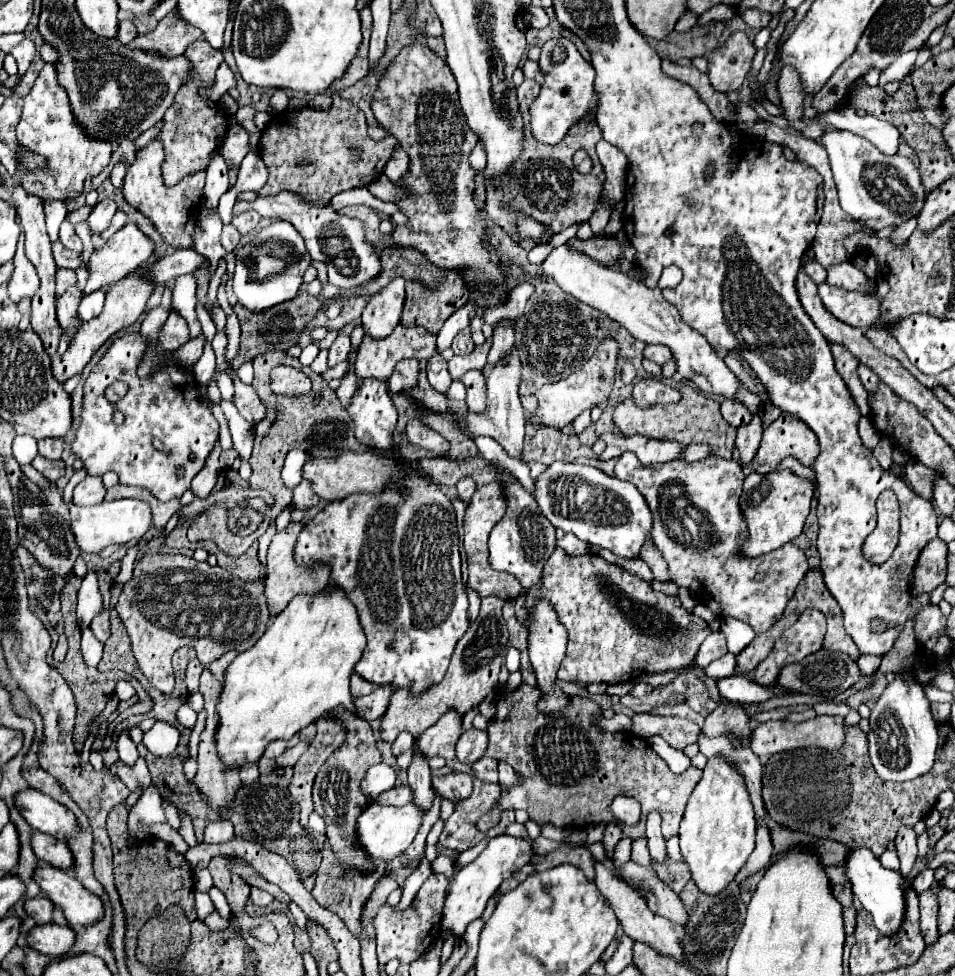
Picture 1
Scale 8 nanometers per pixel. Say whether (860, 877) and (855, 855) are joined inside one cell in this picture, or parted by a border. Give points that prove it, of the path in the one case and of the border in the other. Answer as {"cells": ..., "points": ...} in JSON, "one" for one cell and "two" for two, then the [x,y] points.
{"cells":"one","points":[[860,866]]}

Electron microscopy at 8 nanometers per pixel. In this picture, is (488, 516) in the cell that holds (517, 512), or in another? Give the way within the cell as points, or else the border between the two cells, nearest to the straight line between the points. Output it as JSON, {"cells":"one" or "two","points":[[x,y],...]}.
{"cells":"two","points":[[498,478],[504,484],[507,513],[492,530],[488,542],[489,561],[492,568],[497,570]]}

